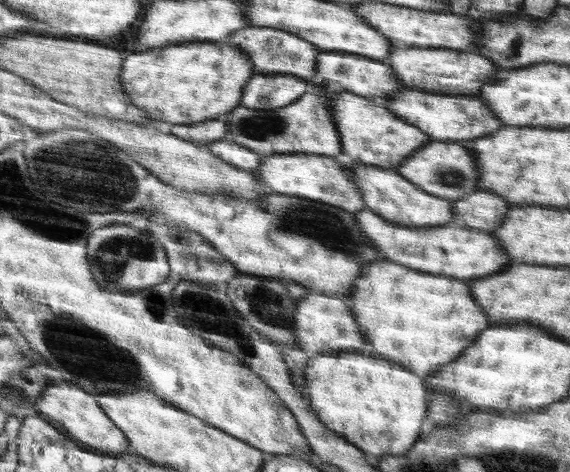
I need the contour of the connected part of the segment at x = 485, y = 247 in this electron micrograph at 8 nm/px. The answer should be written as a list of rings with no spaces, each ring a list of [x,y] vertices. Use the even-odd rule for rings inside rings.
[[[367,208],[354,213],[354,217],[358,219],[359,230],[375,243],[380,255],[384,255],[385,261],[416,271],[475,281],[503,273],[508,266],[515,263],[512,256],[499,246],[498,238],[488,231],[454,224],[437,227],[405,227],[390,223]]]

